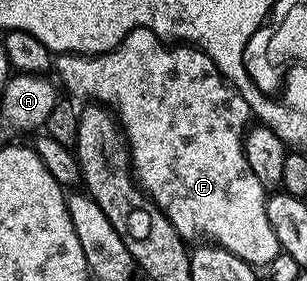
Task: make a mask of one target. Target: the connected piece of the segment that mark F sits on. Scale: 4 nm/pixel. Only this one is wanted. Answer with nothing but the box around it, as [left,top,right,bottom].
[55,27,282,265]

